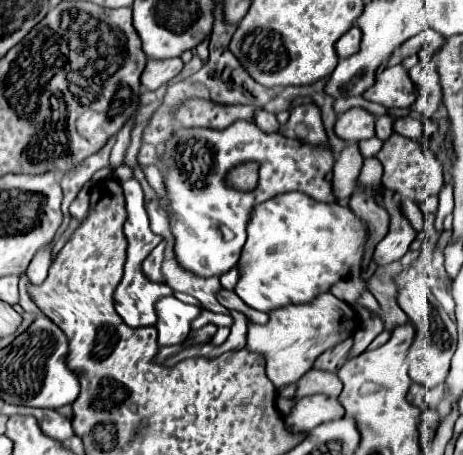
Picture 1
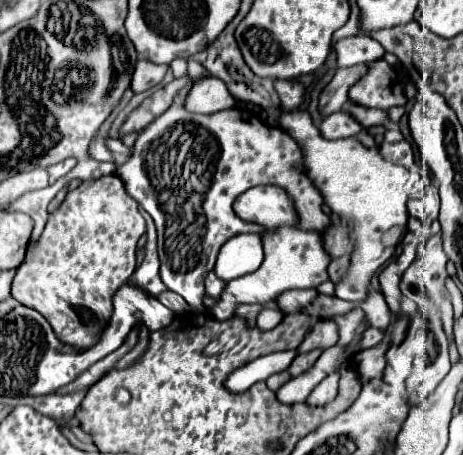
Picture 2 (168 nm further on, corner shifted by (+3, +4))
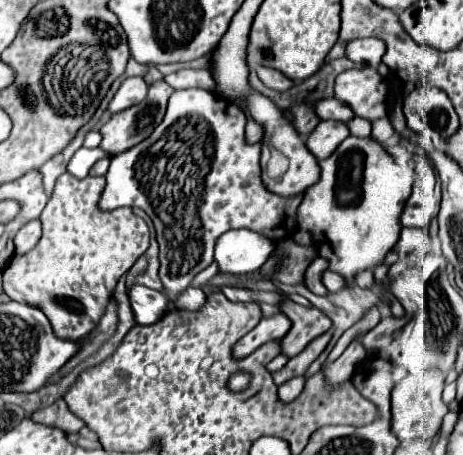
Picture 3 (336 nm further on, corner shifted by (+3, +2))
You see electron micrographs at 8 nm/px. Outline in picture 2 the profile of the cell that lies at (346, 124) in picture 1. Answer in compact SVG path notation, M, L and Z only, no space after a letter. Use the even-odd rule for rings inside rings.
M341 110L341 112L335 112L335 114L327 116L327 118L321 122L319 132L321 132L323 138L327 138L327 140L339 140L339 138L357 136L357 134L361 132L361 126L359 126L359 122L357 122L351 114L345 114L345 112Z

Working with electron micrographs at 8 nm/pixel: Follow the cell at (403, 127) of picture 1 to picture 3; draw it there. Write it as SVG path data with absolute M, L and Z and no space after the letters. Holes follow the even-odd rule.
M323 98L315 102L315 112L321 120L339 120L339 122L349 122L355 118L355 112L343 104L337 98Z

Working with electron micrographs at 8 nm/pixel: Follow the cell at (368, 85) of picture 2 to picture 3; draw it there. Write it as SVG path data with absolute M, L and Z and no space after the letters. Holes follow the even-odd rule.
M373 66L341 72L335 80L335 98L371 122L385 118L389 112L389 84Z

